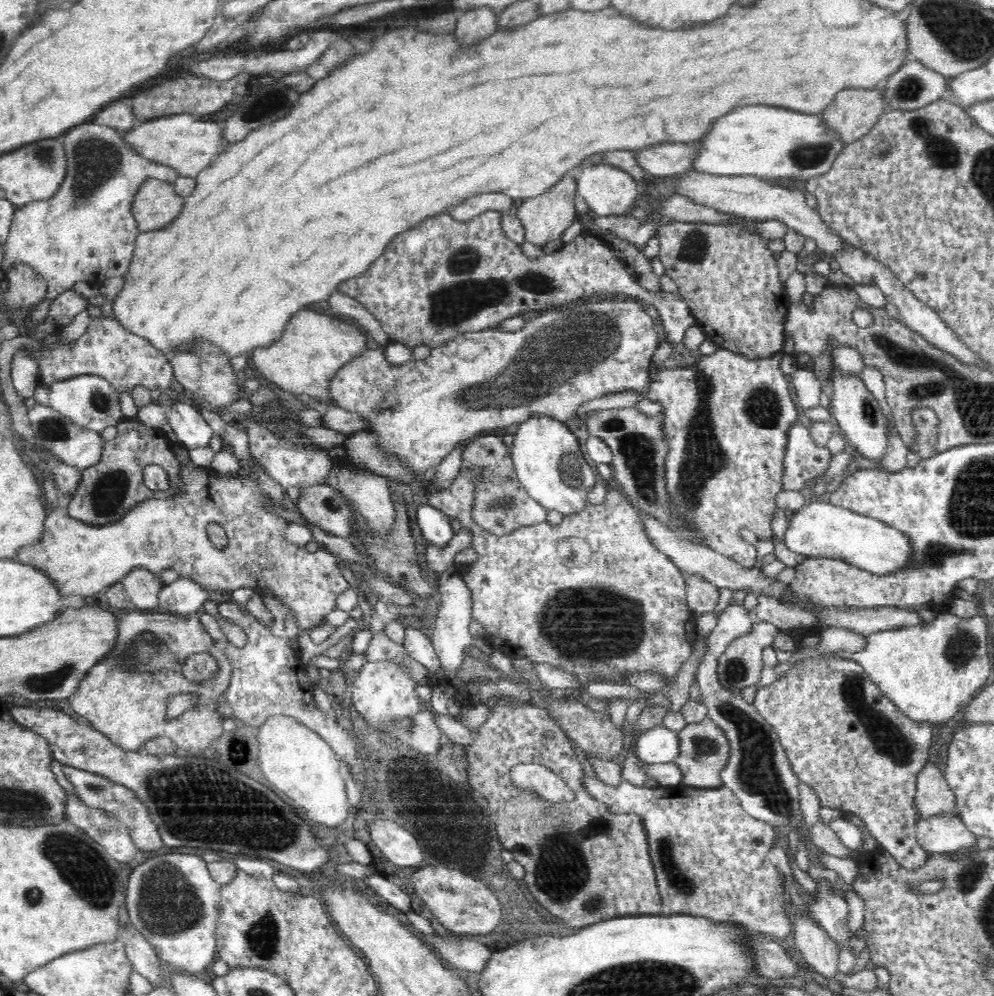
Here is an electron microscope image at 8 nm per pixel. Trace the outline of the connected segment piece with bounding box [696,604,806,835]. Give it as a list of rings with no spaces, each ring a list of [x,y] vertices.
[[[728,604],[720,614],[717,625],[707,636],[707,651],[697,668],[697,683],[701,690],[701,700],[708,709],[707,716],[722,730],[730,743],[730,756],[720,774],[723,787],[728,788],[738,798],[742,809],[756,820],[792,831],[806,833],[804,816],[800,808],[801,781],[792,771],[792,763],[784,751],[782,743],[772,725],[758,712],[758,709],[742,699],[740,694],[730,692],[718,680],[718,659],[724,654],[730,642],[740,635],[749,633],[754,623],[753,615],[743,604]]]

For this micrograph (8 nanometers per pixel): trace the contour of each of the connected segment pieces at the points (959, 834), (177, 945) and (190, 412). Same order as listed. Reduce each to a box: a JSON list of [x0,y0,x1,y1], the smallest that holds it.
[[917,814,976,853],[125,854,221,976],[168,401,214,449]]

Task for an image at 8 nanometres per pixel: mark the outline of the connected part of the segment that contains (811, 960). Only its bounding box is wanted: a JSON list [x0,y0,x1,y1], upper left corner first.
[792,913,838,979]

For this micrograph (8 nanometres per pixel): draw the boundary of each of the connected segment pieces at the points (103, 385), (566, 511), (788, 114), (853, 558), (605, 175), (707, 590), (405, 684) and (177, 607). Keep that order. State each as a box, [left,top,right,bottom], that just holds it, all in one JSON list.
[[33,374,124,432],[510,415,601,515],[691,106,847,181],[784,496,913,575],[576,162,638,217],[684,573,720,618],[349,660,425,731],[158,577,232,615]]

